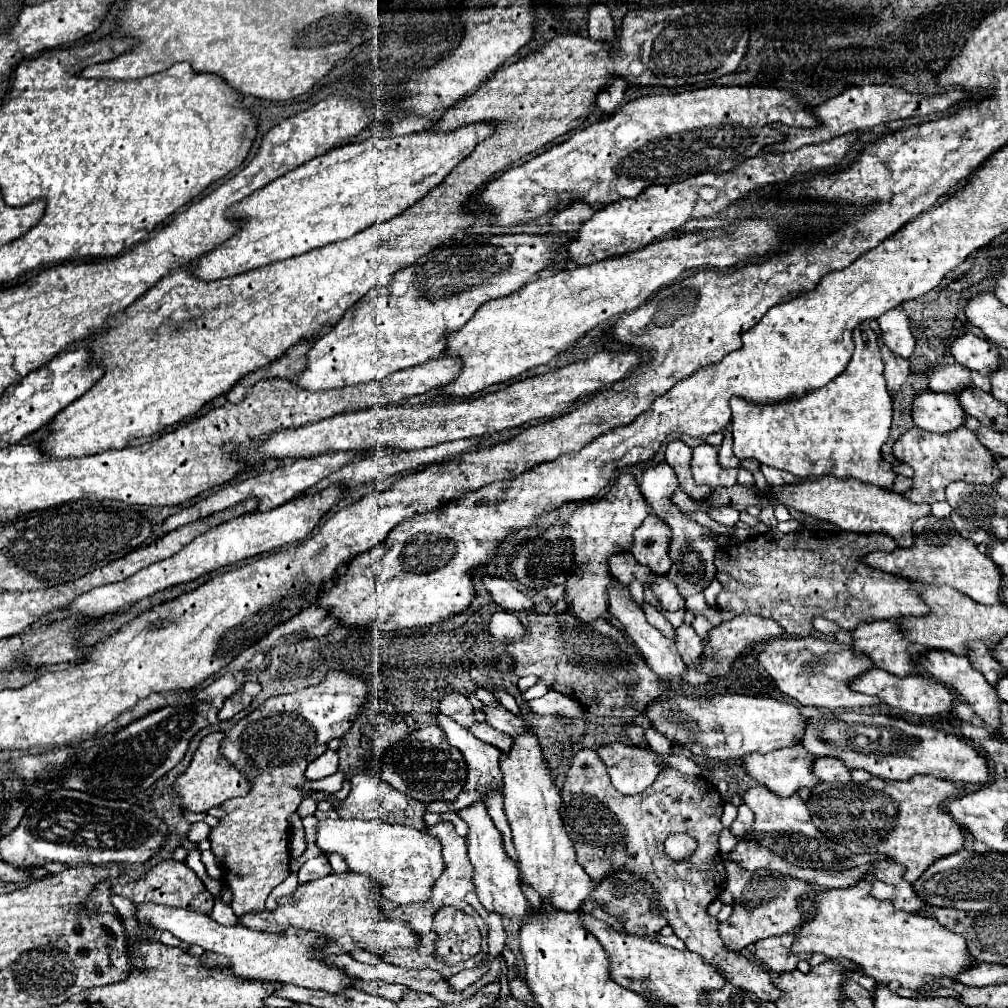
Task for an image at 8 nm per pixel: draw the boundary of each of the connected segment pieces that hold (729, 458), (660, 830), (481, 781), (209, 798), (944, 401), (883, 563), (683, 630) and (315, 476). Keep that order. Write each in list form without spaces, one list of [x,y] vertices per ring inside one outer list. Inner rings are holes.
[[[728,430],[724,432],[724,442],[718,448],[718,460],[720,460],[722,466],[728,466],[728,468],[744,466],[744,468],[752,470],[752,468],[758,466],[758,462],[754,462],[754,460],[740,460],[740,458],[734,456],[734,452],[732,452],[732,434]]]
[[[582,748],[570,760],[560,796],[562,804],[558,812],[574,842],[578,864],[594,882],[616,870],[638,872],[638,876],[644,876],[656,888],[658,900],[652,910],[668,918],[674,934],[684,940],[690,952],[702,956],[706,964],[722,968],[722,976],[734,986],[754,992],[762,1000],[778,998],[778,990],[762,966],[748,962],[736,952],[724,950],[716,932],[718,920],[706,912],[708,904],[718,900],[726,888],[726,870],[718,852],[718,834],[724,828],[720,820],[724,804],[712,782],[704,776],[664,768],[650,790],[624,796],[610,786],[606,766],[602,766],[598,754],[592,748]],[[680,832],[692,836],[698,848],[684,860],[672,860],[664,850],[664,842],[670,834]]]
[[[436,714],[436,722],[444,730],[448,744],[458,748],[468,764],[464,792],[480,790],[486,794],[492,788],[502,788],[502,770],[498,764],[502,752],[486,742],[480,742],[468,728],[456,724],[446,714]]]
[[[212,732],[200,740],[198,750],[194,752],[194,758],[184,774],[180,774],[172,784],[172,794],[178,796],[180,808],[190,812],[206,812],[210,808],[220,806],[228,798],[236,798],[248,792],[250,784],[248,780],[230,766],[230,762],[220,754],[220,740],[222,732]]]
[[[918,392],[912,404],[914,424],[928,432],[950,432],[964,424],[964,410],[954,394]]]
[[[926,516],[912,524],[914,544],[910,548],[896,548],[894,552],[872,552],[862,558],[872,568],[890,572],[902,578],[918,578],[928,584],[950,584],[958,592],[970,596],[980,604],[998,604],[998,590],[1002,574],[994,562],[978,552],[976,544],[962,538],[950,518]]]
[[[682,624],[680,628],[674,630],[674,644],[676,644],[676,650],[678,654],[682,656],[682,660],[688,664],[688,666],[698,666],[698,658],[702,654],[702,646],[700,646],[700,636],[694,632],[692,626],[688,624]]]
[[[330,454],[330,456],[326,456],[326,458],[314,458],[314,462],[302,462],[302,460],[298,460],[298,462],[284,462],[284,464],[278,466],[276,470],[270,470],[270,472],[264,470],[264,472],[260,472],[258,476],[252,476],[252,478],[246,478],[246,480],[242,480],[242,482],[234,482],[234,484],[222,486],[220,490],[212,492],[208,498],[196,502],[194,506],[184,508],[184,510],[180,510],[180,512],[168,516],[168,518],[158,526],[158,528],[160,528],[160,536],[154,536],[152,542],[160,540],[160,538],[166,536],[168,532],[172,532],[172,530],[176,530],[176,528],[180,528],[180,526],[184,526],[184,524],[188,524],[188,522],[206,518],[206,516],[214,514],[214,512],[226,510],[226,508],[230,508],[230,506],[236,506],[236,504],[240,504],[240,502],[244,502],[244,500],[258,500],[254,512],[268,512],[268,510],[272,510],[272,508],[278,508],[278,506],[282,506],[284,502],[288,502],[288,500],[296,498],[298,494],[302,494],[302,490],[306,490],[306,488],[314,486],[316,482],[320,482],[322,478],[330,476],[334,470],[342,468],[342,466],[344,466],[346,462],[350,462],[350,460],[354,460],[354,458],[350,458],[350,454]]]

